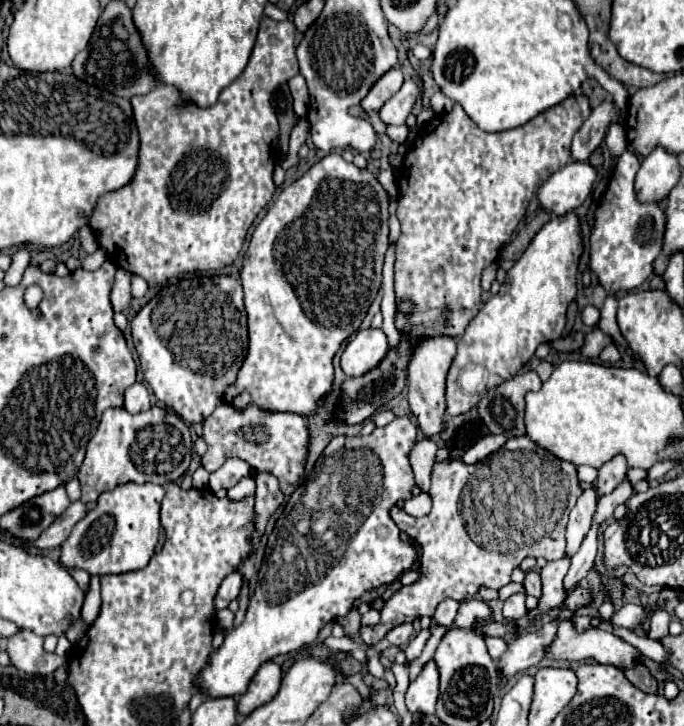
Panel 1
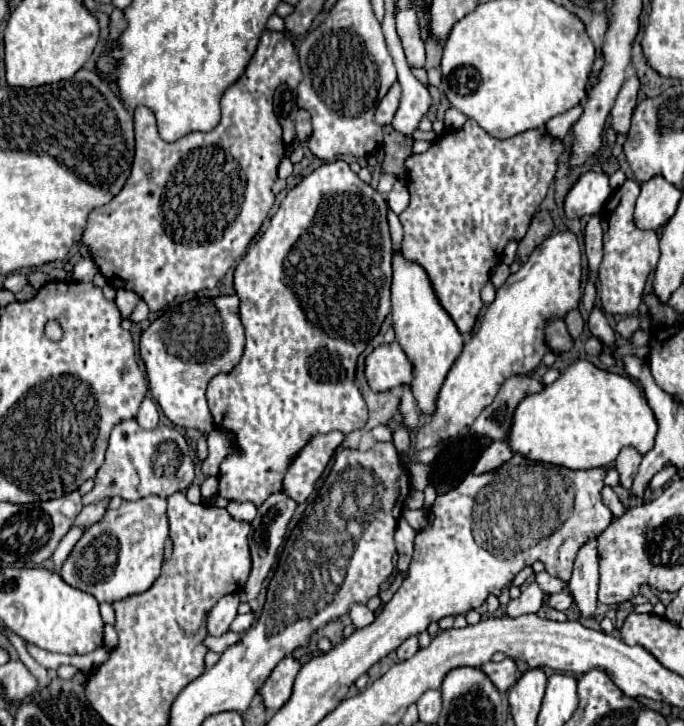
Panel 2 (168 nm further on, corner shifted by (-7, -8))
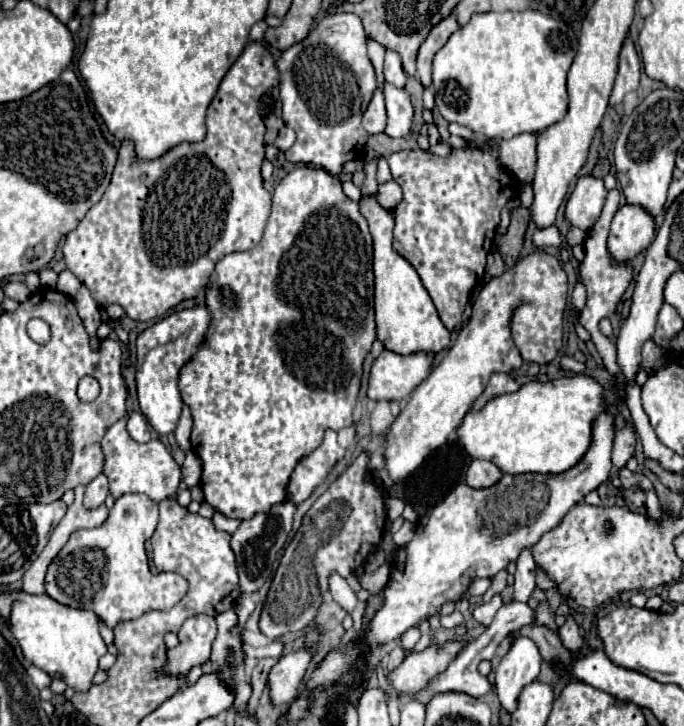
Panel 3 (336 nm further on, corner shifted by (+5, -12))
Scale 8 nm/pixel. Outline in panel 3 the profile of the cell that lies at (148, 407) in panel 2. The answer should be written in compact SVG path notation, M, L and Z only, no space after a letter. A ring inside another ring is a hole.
M134 412L128 420L128 432L136 442L148 442L150 440L150 428L146 418L140 412Z

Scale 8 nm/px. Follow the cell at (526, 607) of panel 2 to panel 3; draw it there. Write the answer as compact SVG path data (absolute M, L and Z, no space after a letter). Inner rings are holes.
M522 550L516 560L516 574L514 574L514 600L528 602L534 588L536 588L536 564L532 558L532 550Z

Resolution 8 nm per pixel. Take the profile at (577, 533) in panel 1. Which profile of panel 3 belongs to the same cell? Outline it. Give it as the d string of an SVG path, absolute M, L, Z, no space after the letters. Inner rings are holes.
M568 616L568 622L560 628L560 640L562 640L562 646L574 656L582 650L582 636L578 634L578 624L574 622L572 616Z

